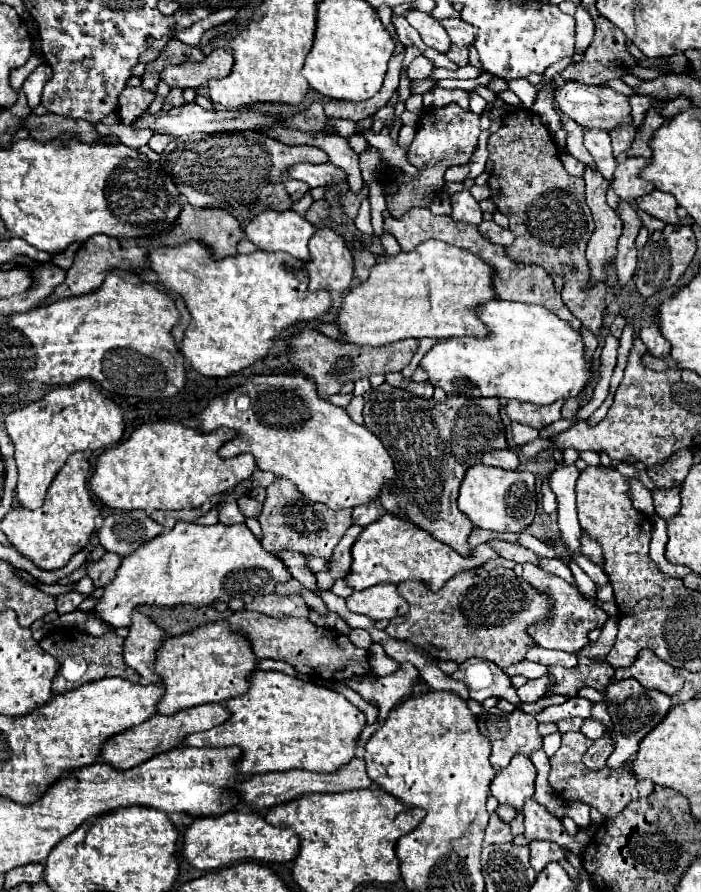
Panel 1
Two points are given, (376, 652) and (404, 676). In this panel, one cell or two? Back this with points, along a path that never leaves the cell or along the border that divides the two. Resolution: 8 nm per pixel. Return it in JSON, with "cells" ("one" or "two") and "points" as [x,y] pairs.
{"cells":"two","points":[[371,672],[378,677],[385,677],[387,674],[396,672],[399,669],[399,664]]}

